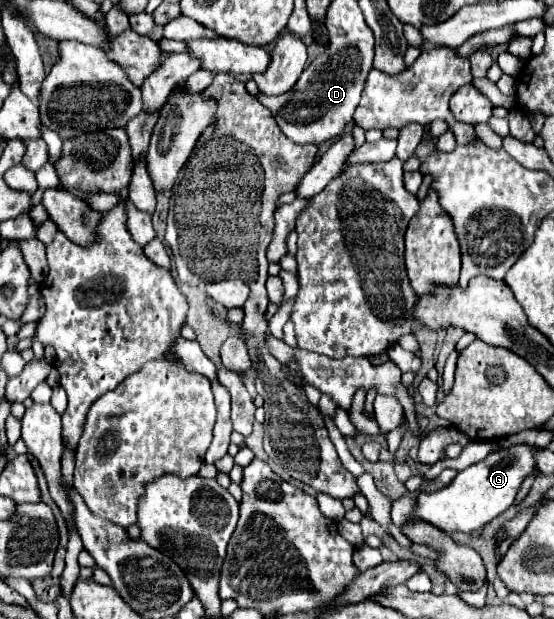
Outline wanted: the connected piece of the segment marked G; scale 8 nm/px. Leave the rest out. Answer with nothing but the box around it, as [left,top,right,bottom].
[414,444,536,532]

